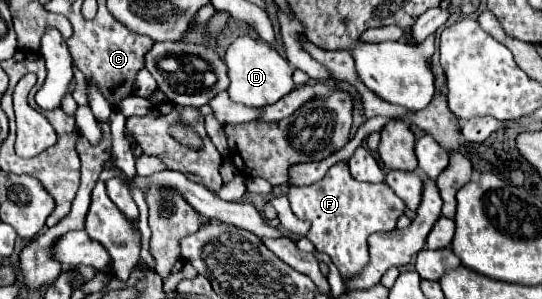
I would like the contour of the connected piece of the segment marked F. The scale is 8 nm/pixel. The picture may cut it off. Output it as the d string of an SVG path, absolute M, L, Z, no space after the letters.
M346 162L334 164L326 176L312 186L290 188L288 200L292 212L300 220L308 220L312 224L306 234L308 240L316 246L316 250L326 252L332 258L332 264L338 268L344 282L358 276L370 262L368 236L374 232L394 230L396 220L406 210L406 204L390 192L388 184L368 184L356 180Z

